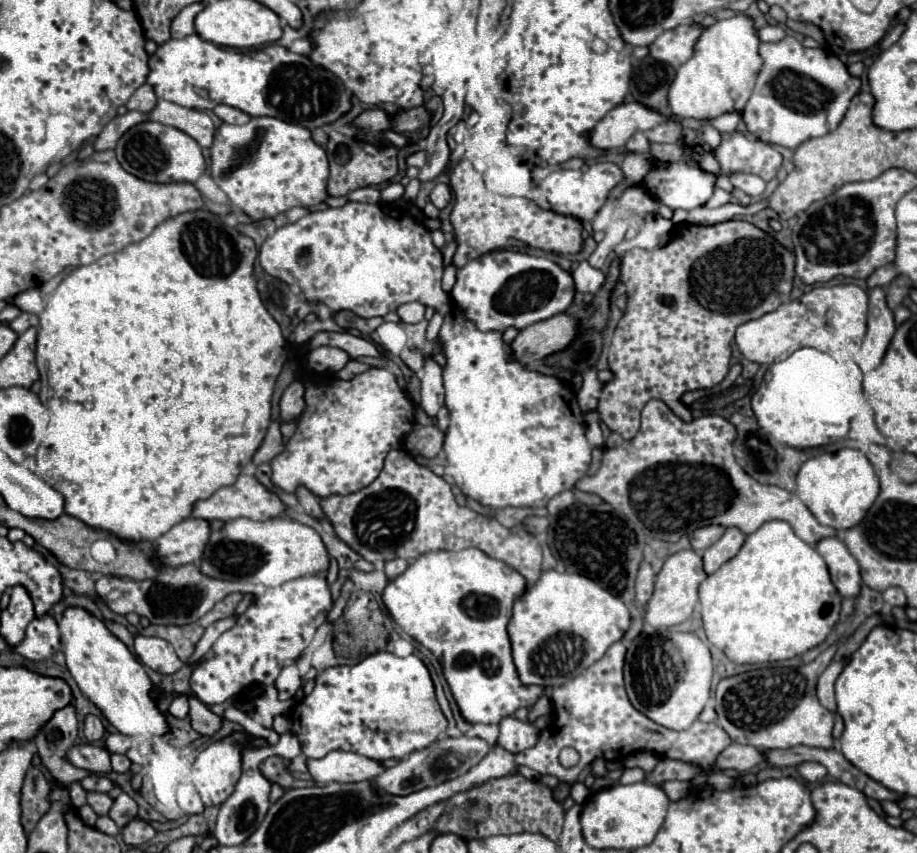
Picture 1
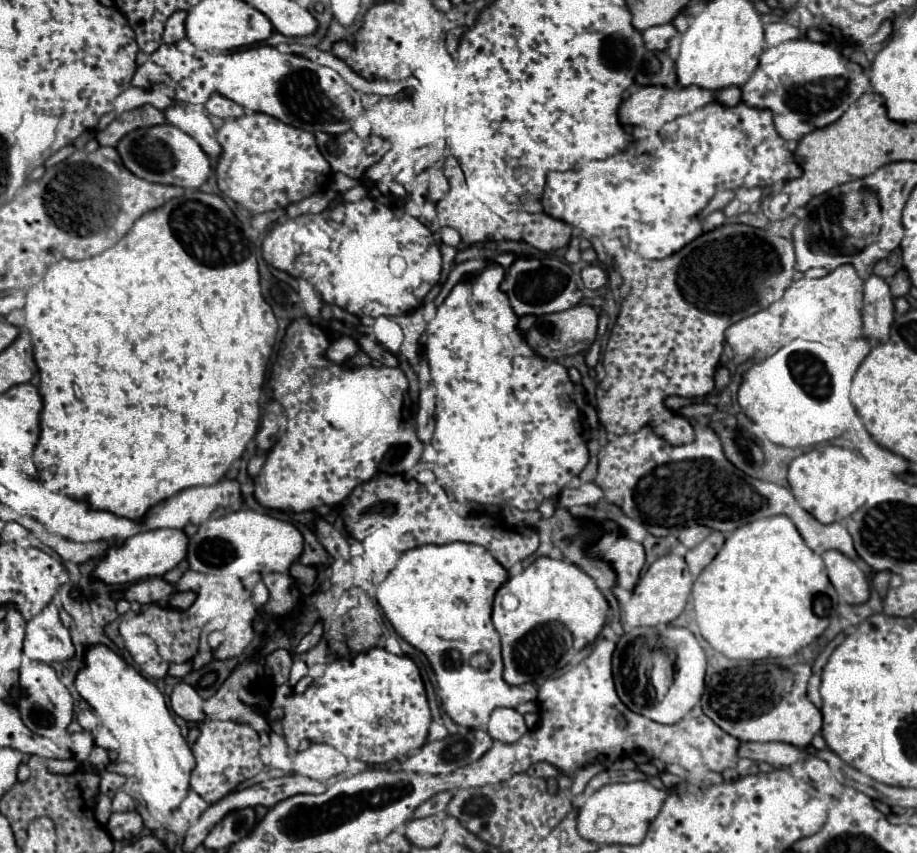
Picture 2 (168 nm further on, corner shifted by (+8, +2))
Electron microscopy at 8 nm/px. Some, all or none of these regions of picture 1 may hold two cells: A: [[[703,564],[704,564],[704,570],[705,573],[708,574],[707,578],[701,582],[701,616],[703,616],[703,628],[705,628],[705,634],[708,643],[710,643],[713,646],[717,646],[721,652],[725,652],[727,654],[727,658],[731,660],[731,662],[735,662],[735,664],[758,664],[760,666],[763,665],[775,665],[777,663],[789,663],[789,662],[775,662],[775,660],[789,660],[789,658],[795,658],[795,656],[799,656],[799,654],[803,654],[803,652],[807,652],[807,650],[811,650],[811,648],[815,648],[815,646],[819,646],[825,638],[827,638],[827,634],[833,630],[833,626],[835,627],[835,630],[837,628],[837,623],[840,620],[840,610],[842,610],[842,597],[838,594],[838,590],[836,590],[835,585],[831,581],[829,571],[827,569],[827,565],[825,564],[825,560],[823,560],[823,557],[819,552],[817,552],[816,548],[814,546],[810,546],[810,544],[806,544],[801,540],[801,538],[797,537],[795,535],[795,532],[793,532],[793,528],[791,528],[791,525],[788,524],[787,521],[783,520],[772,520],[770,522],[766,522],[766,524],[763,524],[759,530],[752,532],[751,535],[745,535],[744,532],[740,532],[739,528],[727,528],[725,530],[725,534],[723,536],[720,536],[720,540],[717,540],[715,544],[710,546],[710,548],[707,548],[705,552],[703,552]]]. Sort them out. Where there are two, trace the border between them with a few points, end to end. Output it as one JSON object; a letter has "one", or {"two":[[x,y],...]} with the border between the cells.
{"A":{"two":[[747,535],[738,551],[708,574]]}}

